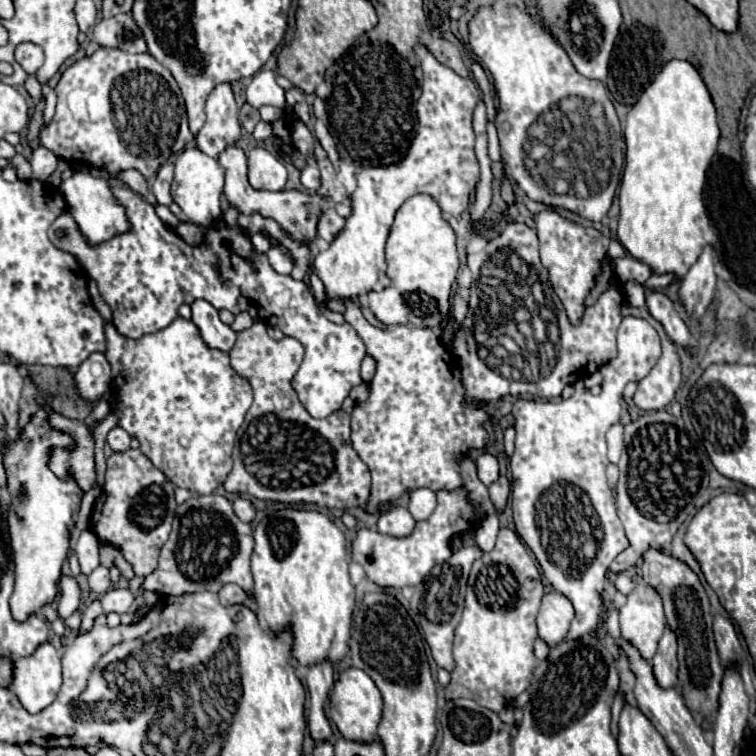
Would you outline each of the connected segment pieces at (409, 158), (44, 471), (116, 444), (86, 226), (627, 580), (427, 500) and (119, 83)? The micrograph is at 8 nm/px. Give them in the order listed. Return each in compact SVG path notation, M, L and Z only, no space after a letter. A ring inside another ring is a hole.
M416 46L416 56L424 70L424 84L422 96L418 100L418 132L404 156L402 162L394 166L360 166L358 170L358 190L352 194L352 216L346 220L346 228L336 236L336 240L328 246L328 250L320 252L314 258L314 270L318 278L324 282L326 290L326 306L334 312L346 310L346 300L358 300L360 294L380 292L390 286L386 276L386 260L384 260L384 244L394 220L396 210L414 194L428 194L432 196L440 210L450 216L460 216L470 205L470 192L474 190L480 170L478 160L474 154L474 130L472 130L472 112L480 100L480 90L470 78L458 76L454 70L440 64L426 46Z
M40 400L40 412L32 416L32 420L26 424L24 432L18 440L4 444L4 466L8 476L8 492L12 496L8 526L10 526L10 542L14 550L14 562L16 562L16 584L14 594L10 598L10 608L16 620L26 620L32 612L40 612L42 606L50 604L58 594L58 580L62 574L62 562L68 556L70 550L70 532L78 518L78 508L82 500L80 488L76 488L74 480L60 480L50 472L48 468L48 456L52 446L64 446L72 448L72 438L64 432L56 432L48 424L48 412L44 410L46 400Z
M116 426L116 428L112 428L112 430L108 432L108 440L106 440L106 442L110 444L110 448L112 448L114 452L124 452L124 450L130 448L130 434L128 434L124 428Z
M78 168L78 170L74 170L74 174L68 180L64 180L58 186L58 190L64 196L68 214L74 218L84 240L90 246L98 246L98 244L102 244L118 234L130 232L132 226L130 226L130 220L126 218L126 208L112 194L112 188L110 188L106 178L94 176L88 168Z
M622 572L620 576L614 576L614 584L616 584L616 588L618 588L622 594L630 594L630 592L634 592L634 588L636 588L634 580L632 580L630 574L626 574L626 572Z
M418 488L418 490L412 490L410 492L410 514L420 522L420 520L426 520L436 508L436 494L432 490L426 490L426 488Z
M98 48L92 56L68 66L56 84L58 104L50 124L40 128L40 144L62 160L82 162L116 178L122 170L138 170L144 178L156 174L160 164L194 140L188 128L184 98L172 74L150 54L130 54L120 48Z

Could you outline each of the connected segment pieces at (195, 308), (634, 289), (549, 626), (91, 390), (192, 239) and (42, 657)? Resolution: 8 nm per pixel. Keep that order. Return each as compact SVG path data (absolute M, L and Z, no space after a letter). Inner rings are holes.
M194 300L190 308L192 308L192 320L200 328L204 342L212 348L230 352L230 348L236 342L236 332L224 322L220 322L218 310L206 300Z
M626 282L624 284L624 298L630 306L642 308L644 306L644 288L638 282Z
M548 592L542 598L538 612L538 636L554 648L566 638L570 622L574 618L574 608L570 600L560 592Z
M94 352L88 360L84 360L74 376L78 394L90 402L98 402L102 398L110 386L110 380L110 364L100 352Z
M182 222L178 228L176 228L176 234L190 246L200 246L204 242L204 234L200 232L200 228L192 222Z
M44 642L36 648L34 654L26 656L26 658L16 658L12 660L12 684L10 688L14 690L14 694L18 696L18 700L22 702L22 706L36 714L40 710L44 710L48 704L54 702L58 690L60 690L60 684L62 684L62 672L60 672L60 654L58 650L50 644L50 642Z

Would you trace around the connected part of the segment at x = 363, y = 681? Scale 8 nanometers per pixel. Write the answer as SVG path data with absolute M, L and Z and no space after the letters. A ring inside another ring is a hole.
M348 668L340 672L340 678L334 684L334 690L330 696L330 718L334 720L338 732L346 740L370 744L376 738L376 728L382 718L382 696L366 672L358 668Z

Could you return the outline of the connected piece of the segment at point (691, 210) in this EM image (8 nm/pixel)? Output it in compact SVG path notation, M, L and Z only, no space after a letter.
M670 60L628 112L624 128L626 166L618 194L618 238L620 244L636 260L650 266L654 274L676 274L680 280L698 260L704 246L713 246L716 252L718 235L702 200L702 190L710 160L718 146L718 136L717 113L708 88L696 68L684 60Z

